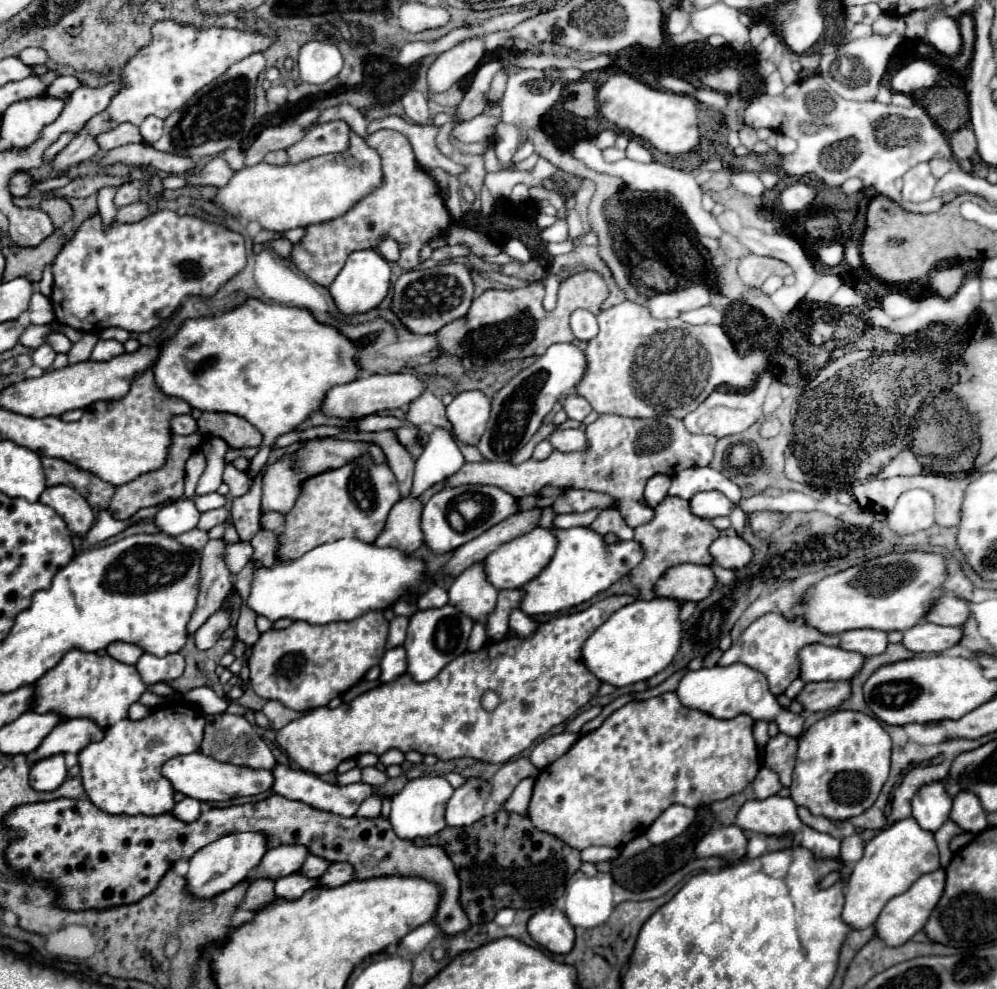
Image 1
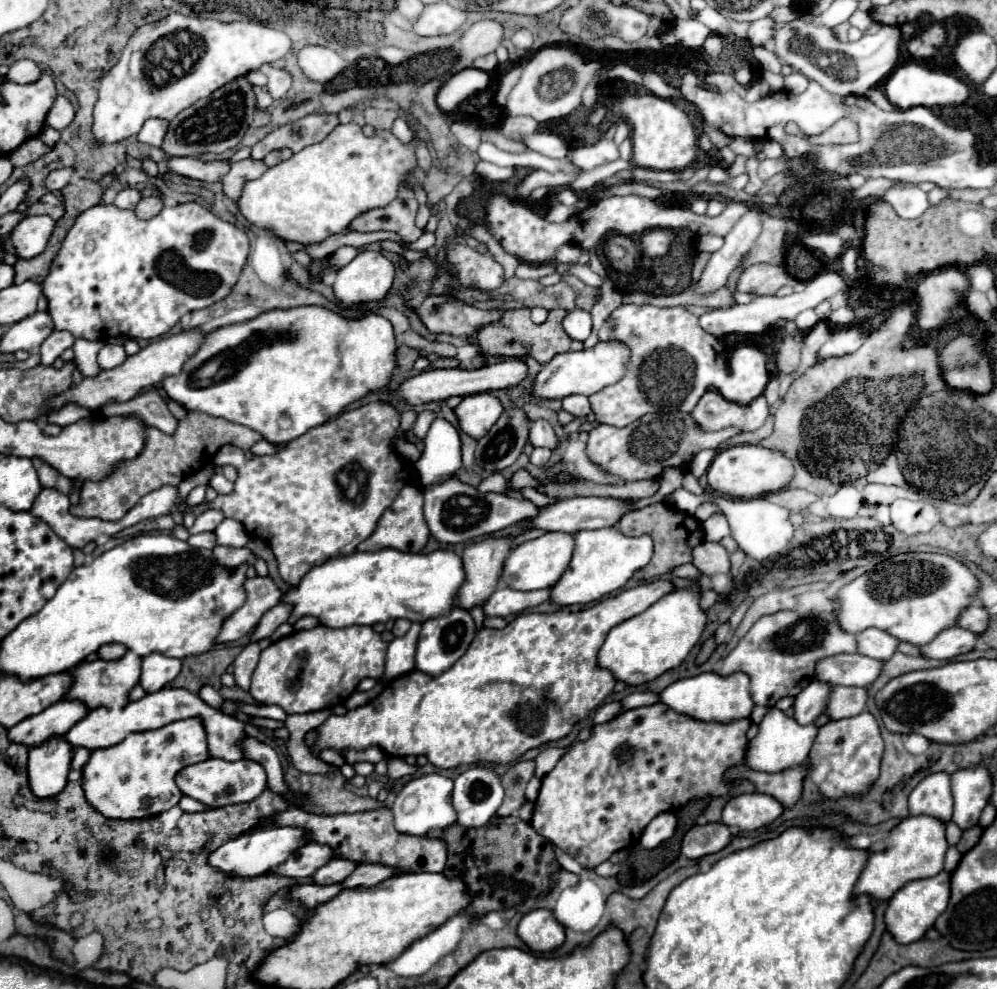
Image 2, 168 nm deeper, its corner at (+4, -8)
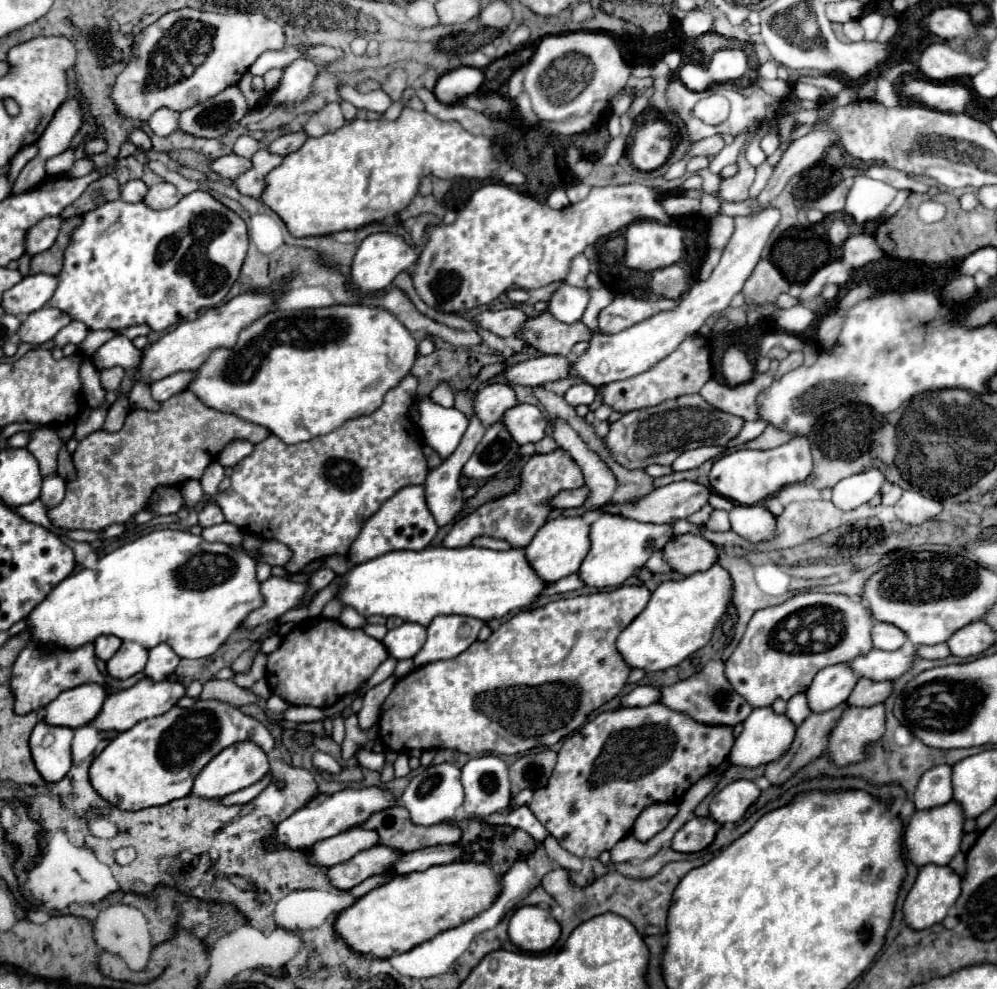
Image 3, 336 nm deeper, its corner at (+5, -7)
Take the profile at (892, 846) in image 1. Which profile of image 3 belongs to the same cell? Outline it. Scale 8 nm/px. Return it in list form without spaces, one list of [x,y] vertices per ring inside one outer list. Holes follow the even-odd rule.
[[[951,800],[951,802],[943,804],[943,806],[937,806],[937,808],[915,812],[915,816],[911,818],[911,822],[905,828],[905,848],[907,848],[909,858],[917,866],[925,866],[925,864],[945,866],[945,864],[949,864],[951,858],[961,848],[963,822],[965,822],[963,810],[961,810],[959,802],[955,802],[955,800]]]

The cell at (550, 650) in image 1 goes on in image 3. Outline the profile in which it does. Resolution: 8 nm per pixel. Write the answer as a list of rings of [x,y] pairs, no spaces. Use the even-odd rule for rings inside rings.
[[[619,586],[619,588],[609,590],[609,592],[595,592],[595,594],[575,596],[575,598],[563,598],[563,600],[549,602],[541,608],[523,610],[523,612],[515,614],[509,622],[503,622],[499,626],[499,630],[495,630],[489,636],[487,642],[473,642],[461,656],[457,656],[453,660],[439,660],[439,662],[433,662],[433,664],[425,664],[421,668],[415,668],[405,678],[401,678],[395,684],[393,692],[387,696],[387,700],[381,708],[381,716],[379,716],[381,734],[379,734],[379,738],[383,740],[385,748],[395,750],[395,752],[409,752],[413,748],[419,748],[419,750],[455,748],[455,750],[461,750],[461,752],[467,752],[467,754],[471,754],[471,752],[473,754],[487,754],[487,752],[519,754],[519,752],[527,752],[531,748],[557,744],[561,738],[573,734],[573,730],[577,730],[593,710],[597,710],[599,706],[603,706],[605,702],[615,698],[623,690],[623,686],[627,684],[627,676],[631,672],[631,666],[623,660],[615,642],[617,642],[617,636],[645,610],[645,606],[649,602],[649,596],[651,596],[651,592],[645,586]]]

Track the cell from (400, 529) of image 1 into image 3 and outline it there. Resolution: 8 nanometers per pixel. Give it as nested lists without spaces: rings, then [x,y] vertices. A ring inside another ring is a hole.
[[[405,486],[393,498],[389,498],[361,528],[359,536],[349,548],[349,560],[361,564],[365,560],[373,560],[383,556],[385,552],[395,550],[423,550],[429,546],[433,536],[437,534],[439,526],[425,502],[425,488],[423,486]]]

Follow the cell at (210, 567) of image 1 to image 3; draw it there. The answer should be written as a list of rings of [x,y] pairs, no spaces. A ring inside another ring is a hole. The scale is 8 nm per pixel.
[[[267,540],[261,546],[261,554],[263,554],[265,562],[271,564],[271,566],[285,566],[293,556],[293,552],[285,544],[281,544],[277,540]]]

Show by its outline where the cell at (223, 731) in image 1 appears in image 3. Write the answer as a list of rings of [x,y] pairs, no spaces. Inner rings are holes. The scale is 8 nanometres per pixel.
[[[143,678],[139,680],[135,686],[127,688],[127,690],[119,690],[107,696],[101,714],[91,722],[91,726],[95,726],[97,730],[129,730],[133,728],[137,722],[143,722],[147,718],[165,714],[169,708],[175,706],[175,702],[185,694],[185,688],[181,682],[169,682],[169,680],[161,680],[161,682],[153,682],[151,678]]]

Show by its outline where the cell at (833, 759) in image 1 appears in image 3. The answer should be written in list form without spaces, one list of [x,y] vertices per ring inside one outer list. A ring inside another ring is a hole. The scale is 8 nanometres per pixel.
[[[885,704],[873,706],[851,706],[835,726],[829,738],[827,754],[837,766],[845,766],[861,760],[865,744],[879,740],[885,732]]]

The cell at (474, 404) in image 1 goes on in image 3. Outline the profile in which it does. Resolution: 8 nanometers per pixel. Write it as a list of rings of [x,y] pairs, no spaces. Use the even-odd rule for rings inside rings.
[[[495,382],[479,390],[475,398],[475,414],[481,416],[483,424],[489,426],[501,420],[505,410],[513,408],[515,404],[517,404],[517,398],[515,398],[515,390],[511,388],[511,384]]]

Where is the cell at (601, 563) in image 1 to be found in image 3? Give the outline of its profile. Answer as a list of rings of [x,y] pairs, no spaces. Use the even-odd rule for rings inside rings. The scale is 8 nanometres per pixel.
[[[603,514],[591,524],[591,550],[583,560],[579,574],[587,586],[617,588],[639,570],[655,550],[661,550],[671,536],[673,528],[669,524],[645,524],[621,514]]]

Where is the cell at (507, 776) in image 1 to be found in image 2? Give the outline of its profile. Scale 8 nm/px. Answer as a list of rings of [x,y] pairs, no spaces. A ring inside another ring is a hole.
[[[518,761],[502,775],[502,787],[506,795],[498,809],[500,817],[514,815],[522,807],[522,803],[526,801],[524,789],[532,777],[534,777],[534,761]]]

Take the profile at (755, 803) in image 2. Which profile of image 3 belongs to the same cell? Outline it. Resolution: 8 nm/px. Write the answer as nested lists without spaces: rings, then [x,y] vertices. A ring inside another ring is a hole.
[[[735,780],[713,796],[709,804],[709,814],[719,824],[737,822],[759,798],[759,794],[761,790],[751,780]]]

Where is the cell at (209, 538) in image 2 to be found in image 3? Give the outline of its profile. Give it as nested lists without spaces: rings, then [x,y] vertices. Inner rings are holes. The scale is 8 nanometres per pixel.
[[[229,522],[203,528],[201,536],[209,542],[223,542],[229,546],[241,546],[243,544],[243,530],[237,528],[235,524],[229,524]]]

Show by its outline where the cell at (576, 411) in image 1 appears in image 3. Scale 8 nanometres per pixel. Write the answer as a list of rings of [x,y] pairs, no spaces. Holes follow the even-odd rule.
[[[575,384],[567,390],[565,394],[565,400],[571,404],[571,406],[579,406],[579,404],[585,404],[589,406],[593,400],[595,400],[595,388],[591,384]]]

